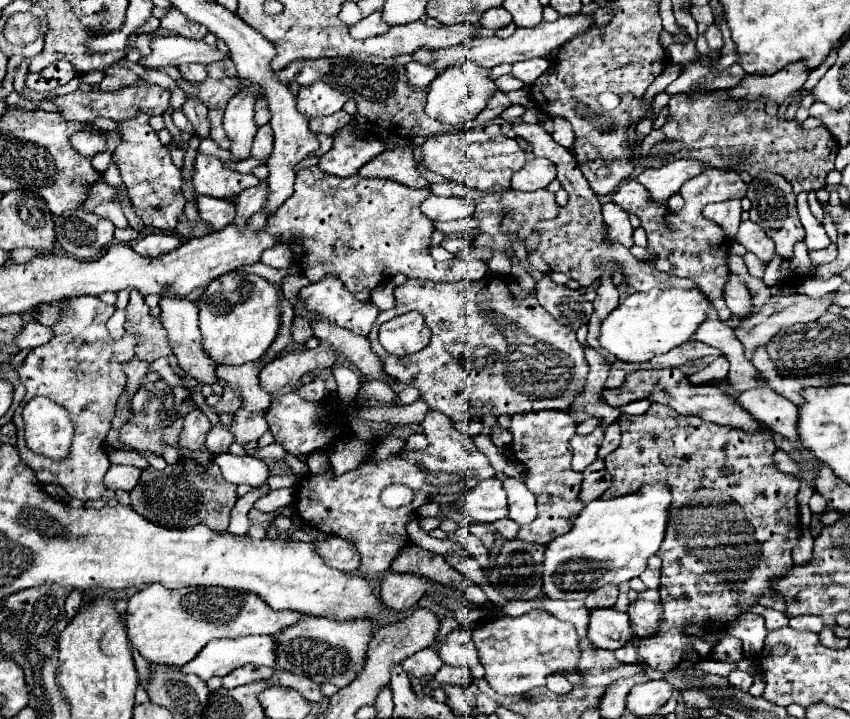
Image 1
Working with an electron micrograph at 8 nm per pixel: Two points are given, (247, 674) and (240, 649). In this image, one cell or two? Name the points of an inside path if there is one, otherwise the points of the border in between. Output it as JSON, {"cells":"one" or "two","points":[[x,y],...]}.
{"cells":"two","points":[[222,677],[227,676],[228,674],[230,674],[230,672],[236,671],[238,668],[241,668],[245,665],[269,666],[272,668],[276,668]]}

